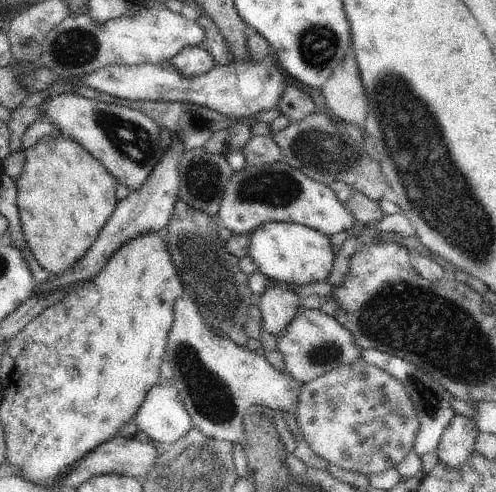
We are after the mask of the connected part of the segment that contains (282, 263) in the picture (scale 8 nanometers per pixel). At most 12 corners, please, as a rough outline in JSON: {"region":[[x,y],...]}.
{"region":[[266,223],[249,254],[274,281],[326,281],[336,258],[329,236]]}

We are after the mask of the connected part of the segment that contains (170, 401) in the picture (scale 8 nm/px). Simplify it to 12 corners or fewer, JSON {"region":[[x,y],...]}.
{"region":[[157,382],[132,420],[171,445],[191,426],[172,382]]}

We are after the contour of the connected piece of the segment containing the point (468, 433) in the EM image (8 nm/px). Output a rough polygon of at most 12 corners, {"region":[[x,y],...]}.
{"region":[[457,413],[437,446],[455,469],[475,451],[476,421]]}

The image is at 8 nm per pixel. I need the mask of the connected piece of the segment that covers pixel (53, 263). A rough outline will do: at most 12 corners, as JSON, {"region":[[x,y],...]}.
{"region":[[78,141],[24,150],[28,248],[59,275],[117,207],[115,176]]}

